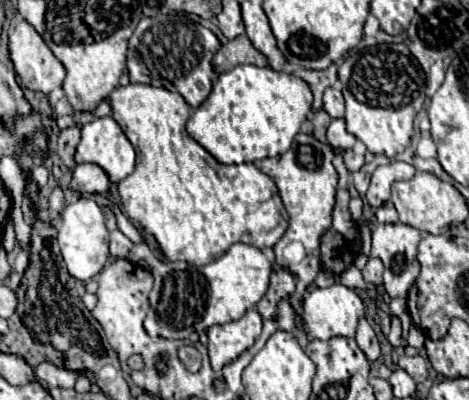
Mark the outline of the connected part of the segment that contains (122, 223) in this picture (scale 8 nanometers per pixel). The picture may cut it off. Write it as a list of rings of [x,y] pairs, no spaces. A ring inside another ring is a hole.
[[[112,205],[113,213],[115,214],[118,229],[127,236],[133,243],[137,244],[143,241],[140,232],[133,223],[123,215],[118,206]]]

